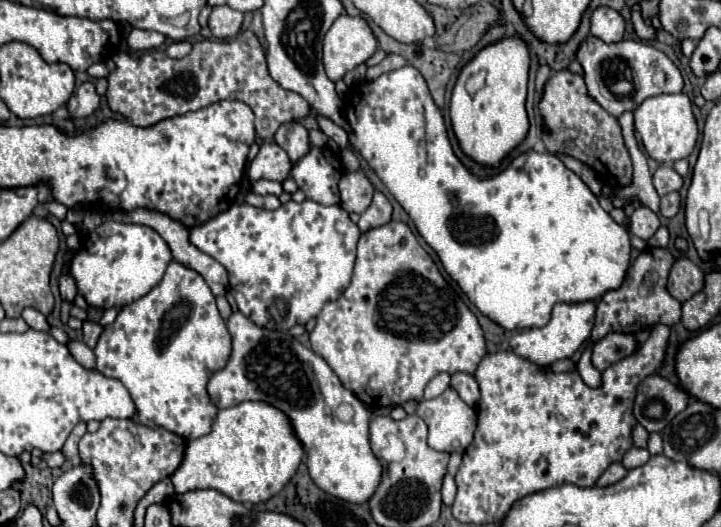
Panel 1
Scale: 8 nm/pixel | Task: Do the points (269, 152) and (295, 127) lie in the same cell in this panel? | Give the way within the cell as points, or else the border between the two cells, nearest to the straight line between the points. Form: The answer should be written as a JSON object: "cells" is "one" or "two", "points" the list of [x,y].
{"cells":"two","points":[[273,141],[286,151],[293,165]]}

